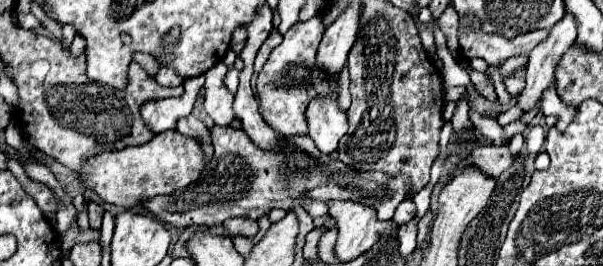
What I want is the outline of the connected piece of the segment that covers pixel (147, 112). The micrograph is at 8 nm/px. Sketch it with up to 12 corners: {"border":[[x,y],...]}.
{"border":[[205,76],[185,80],[179,98],[149,100],[143,122],[157,134],[191,114]]}

